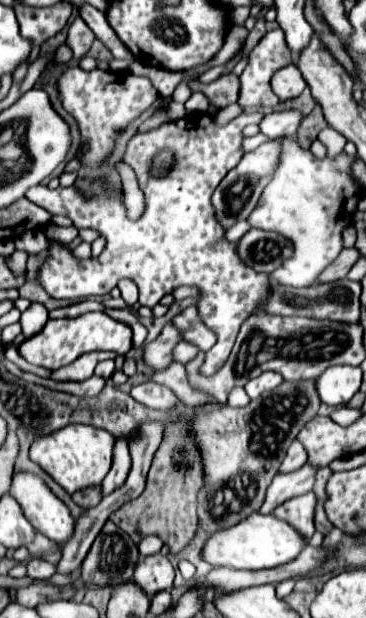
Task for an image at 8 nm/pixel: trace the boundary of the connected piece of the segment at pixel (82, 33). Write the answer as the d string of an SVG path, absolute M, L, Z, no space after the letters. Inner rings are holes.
M74 18L72 26L70 26L70 32L68 32L68 46L74 50L74 60L80 60L92 46L94 42L94 32L84 24L84 20Z

